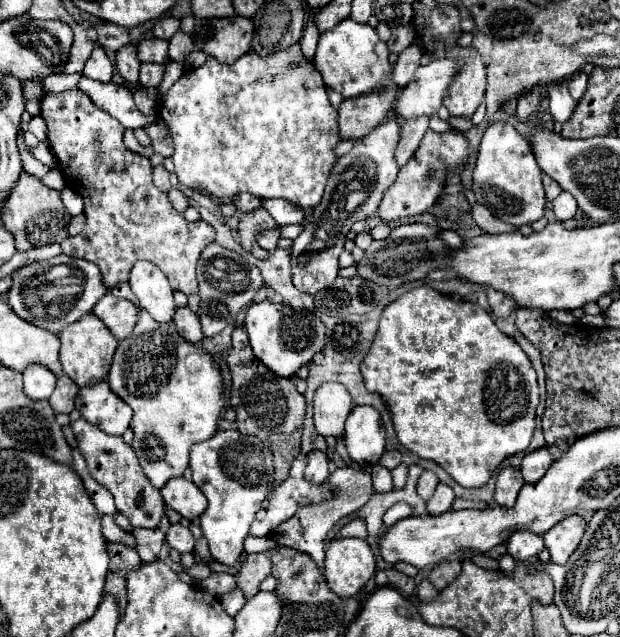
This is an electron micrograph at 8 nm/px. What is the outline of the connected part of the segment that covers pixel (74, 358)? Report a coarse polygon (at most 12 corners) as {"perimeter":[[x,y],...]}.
{"perimeter":[[94,314],[60,334],[60,364],[78,386],[108,374],[116,338]]}

